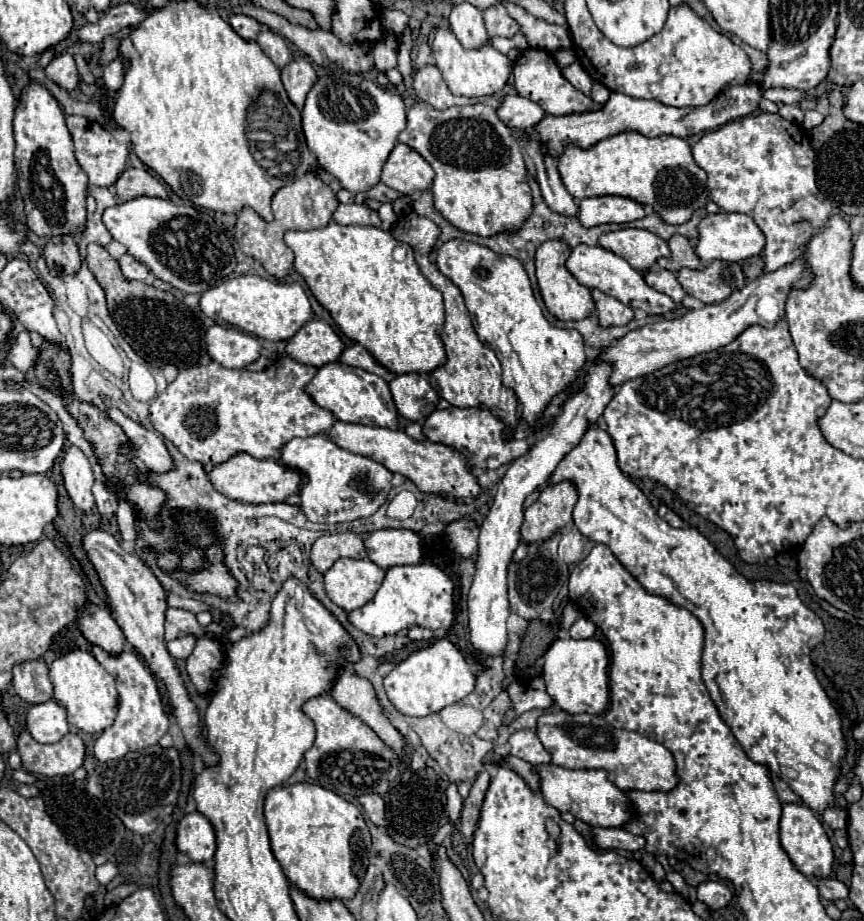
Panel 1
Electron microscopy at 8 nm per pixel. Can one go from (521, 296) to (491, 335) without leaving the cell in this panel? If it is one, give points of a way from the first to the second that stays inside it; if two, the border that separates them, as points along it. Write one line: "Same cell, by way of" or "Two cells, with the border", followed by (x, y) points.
Same cell, by way of (509, 304), (499, 304)

